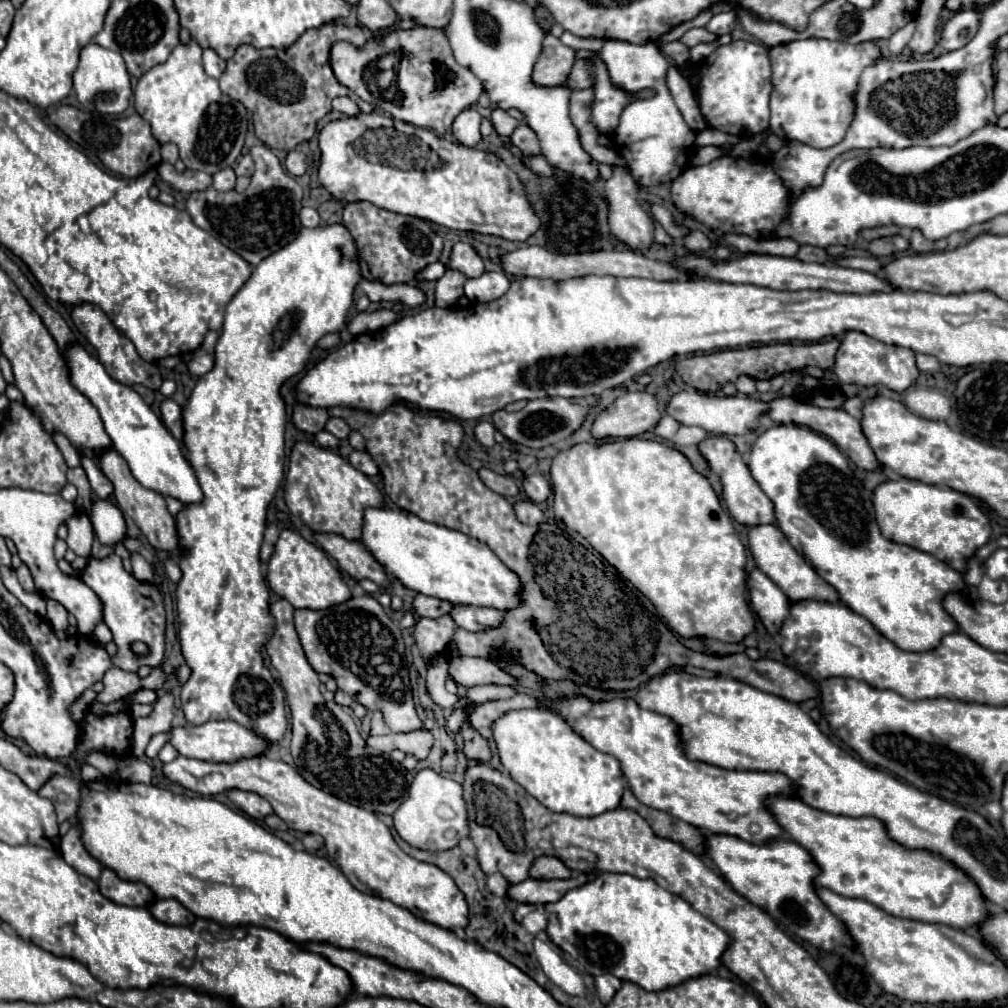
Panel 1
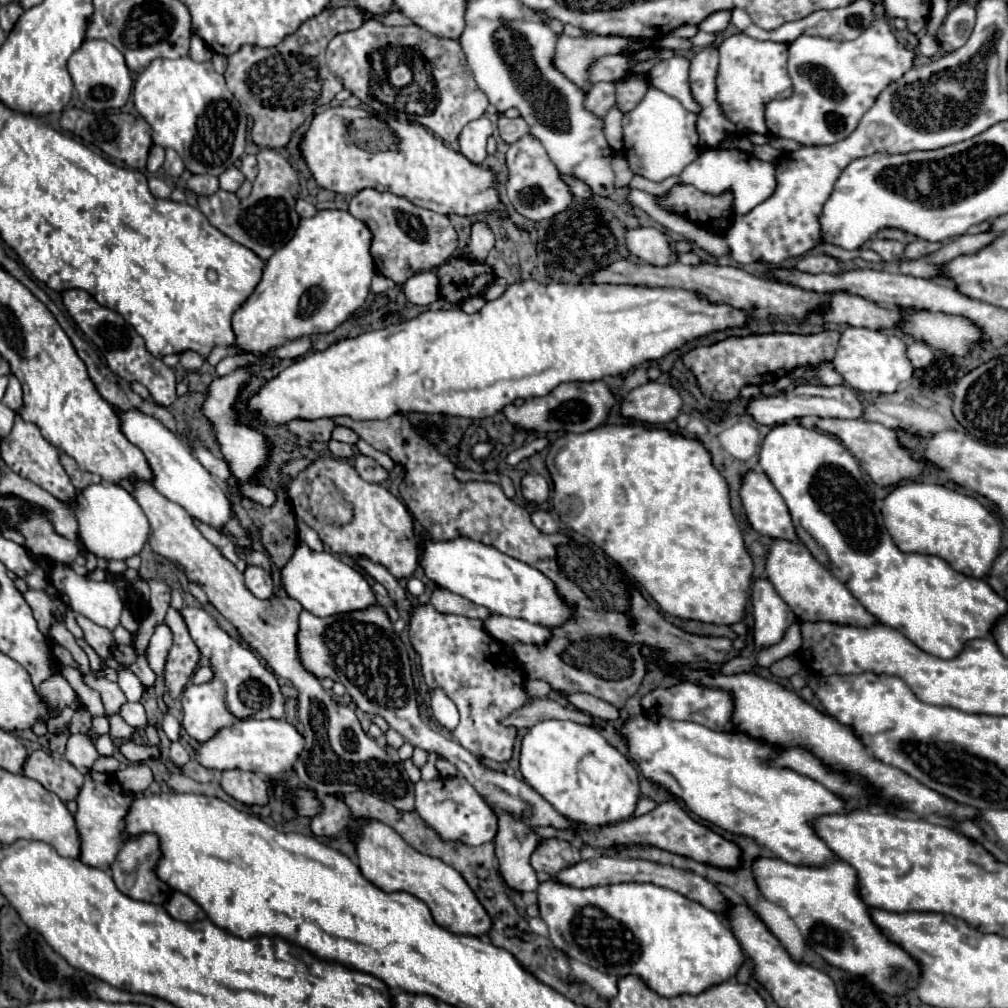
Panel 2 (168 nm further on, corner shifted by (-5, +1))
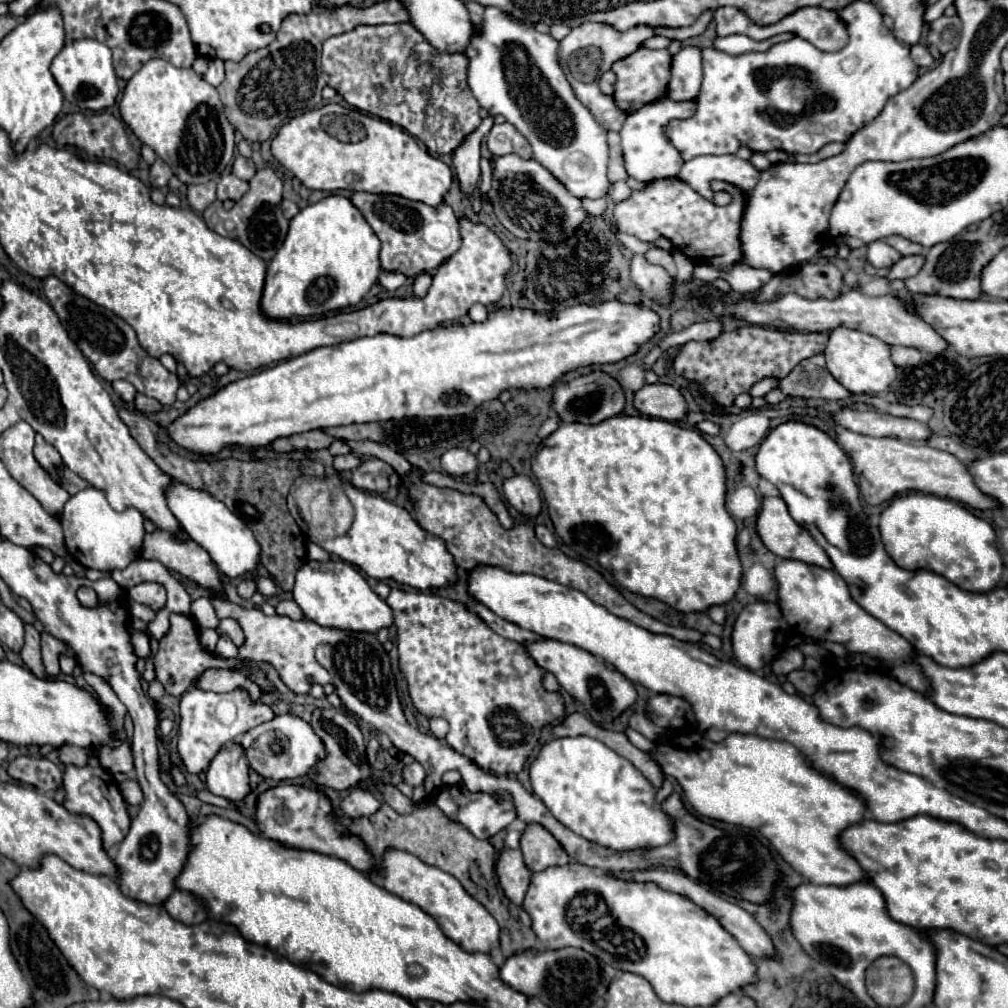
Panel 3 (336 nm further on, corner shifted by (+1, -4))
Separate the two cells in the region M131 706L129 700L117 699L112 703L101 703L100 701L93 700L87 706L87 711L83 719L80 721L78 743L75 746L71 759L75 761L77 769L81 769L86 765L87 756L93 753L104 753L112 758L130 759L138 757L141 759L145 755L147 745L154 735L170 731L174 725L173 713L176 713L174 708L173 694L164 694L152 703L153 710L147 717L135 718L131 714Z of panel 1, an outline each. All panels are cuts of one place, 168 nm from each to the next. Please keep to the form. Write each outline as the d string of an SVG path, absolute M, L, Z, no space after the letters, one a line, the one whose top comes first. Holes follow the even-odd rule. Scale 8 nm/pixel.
M164 694L152 703L153 710L147 717L133 719L133 750L132 756L141 759L145 755L147 745L154 735L170 731L174 725L173 713L174 708L173 694Z
M127 698L117 699L117 701L106 704L93 700L93 702L87 706L87 711L85 711L83 719L80 721L80 724L78 724L78 743L75 746L73 754L70 756L71 759L75 761L78 770L87 764L87 756L97 752L112 756L112 758L116 758L116 760L130 759L133 757L134 715L131 714L131 706L132 704L130 704Z

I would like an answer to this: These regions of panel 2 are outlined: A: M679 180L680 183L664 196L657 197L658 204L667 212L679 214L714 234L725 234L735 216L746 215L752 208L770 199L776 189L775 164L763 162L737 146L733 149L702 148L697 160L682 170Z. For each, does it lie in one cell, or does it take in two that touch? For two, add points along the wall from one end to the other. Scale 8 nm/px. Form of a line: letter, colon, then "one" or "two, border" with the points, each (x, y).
A: two, border (680, 183), (689, 183), (713, 195), (729, 190), (733, 196), (731, 206), (735, 215)

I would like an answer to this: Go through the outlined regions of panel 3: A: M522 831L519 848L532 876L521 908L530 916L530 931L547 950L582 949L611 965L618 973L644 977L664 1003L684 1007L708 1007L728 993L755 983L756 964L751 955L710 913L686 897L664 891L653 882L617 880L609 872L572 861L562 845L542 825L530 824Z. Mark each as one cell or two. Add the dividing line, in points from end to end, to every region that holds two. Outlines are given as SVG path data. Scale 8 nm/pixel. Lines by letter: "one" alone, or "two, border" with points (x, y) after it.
A: two, border (572, 861), (556, 867), (548, 867), (542, 871), (532, 872)

